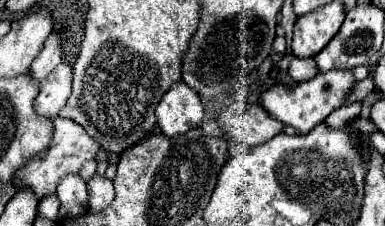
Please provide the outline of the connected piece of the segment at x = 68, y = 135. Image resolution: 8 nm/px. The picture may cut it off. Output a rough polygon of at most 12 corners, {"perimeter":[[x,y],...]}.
{"perimeter":[[54,118],[48,150],[18,174],[40,198],[96,158],[100,144]]}

